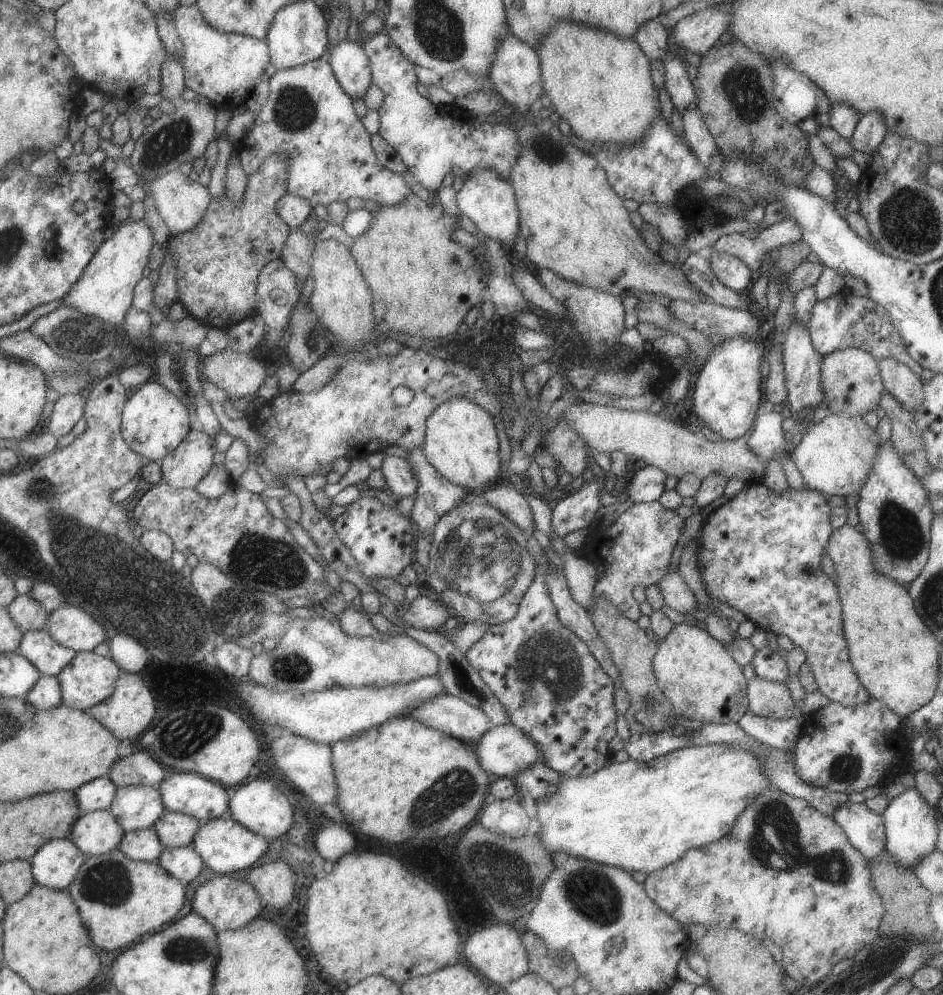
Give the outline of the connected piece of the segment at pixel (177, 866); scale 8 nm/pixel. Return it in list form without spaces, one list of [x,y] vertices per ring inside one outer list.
[[[185,846],[185,848],[163,848],[163,852],[157,858],[157,862],[163,866],[165,872],[169,872],[171,876],[175,876],[183,884],[191,882],[195,876],[199,876],[199,872],[205,870],[205,862],[195,852],[193,846]]]

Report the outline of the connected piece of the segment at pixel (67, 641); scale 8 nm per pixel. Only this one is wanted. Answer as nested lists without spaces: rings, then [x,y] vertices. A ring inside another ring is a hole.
[[[63,604],[55,612],[51,612],[47,620],[49,622],[45,628],[51,638],[75,652],[93,652],[93,648],[99,646],[99,638],[105,640],[103,628],[99,630],[95,626],[95,620],[81,608]]]

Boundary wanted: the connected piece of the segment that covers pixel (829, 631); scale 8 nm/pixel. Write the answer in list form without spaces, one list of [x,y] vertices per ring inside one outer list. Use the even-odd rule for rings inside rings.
[[[763,482],[745,484],[745,492],[739,492],[727,504],[713,510],[707,520],[703,520],[703,536],[697,558],[703,566],[701,574],[705,592],[711,594],[711,598],[717,598],[719,602],[725,602],[727,606],[739,610],[759,630],[773,632],[775,636],[787,636],[793,646],[805,652],[805,662],[809,662],[821,694],[825,694],[831,702],[839,702],[843,706],[859,706],[869,700],[869,692],[863,688],[849,662],[837,586],[829,576],[821,572],[819,566],[821,552],[823,548],[827,548],[829,536],[833,534],[829,514],[831,508],[827,504],[827,496],[817,490],[789,488],[779,496],[767,492],[763,488]]]

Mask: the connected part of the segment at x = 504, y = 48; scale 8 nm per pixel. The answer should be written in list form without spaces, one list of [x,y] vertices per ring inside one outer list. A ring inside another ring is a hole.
[[[507,34],[501,38],[491,68],[489,68],[489,80],[493,84],[493,90],[503,98],[505,104],[513,106],[517,112],[527,112],[539,104],[539,96],[545,94],[541,84],[541,68],[539,68],[539,56],[535,48],[521,42],[515,34]]]

